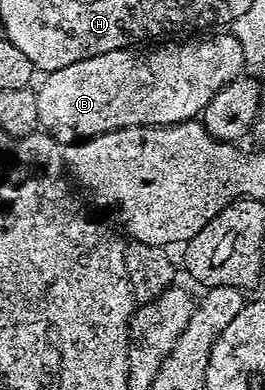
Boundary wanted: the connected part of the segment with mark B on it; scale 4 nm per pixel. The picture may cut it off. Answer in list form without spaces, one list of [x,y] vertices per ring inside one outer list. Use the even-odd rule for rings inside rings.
[[[193,38],[188,42],[177,42],[174,48],[161,48],[158,52],[153,52],[150,56],[136,56],[136,51],[122,50],[119,52],[108,52],[107,54],[99,54],[92,56],[86,60],[75,62],[71,66],[67,66],[63,70],[59,70],[45,80],[41,84],[41,89],[36,89],[35,95],[37,105],[39,106],[39,118],[41,119],[41,127],[52,139],[58,144],[64,146],[67,144],[75,144],[84,142],[94,136],[102,136],[105,132],[120,132],[122,128],[144,128],[146,126],[172,126],[174,124],[184,124],[192,121],[194,118],[200,117],[205,108],[215,98],[218,92],[234,79],[233,67],[237,64],[237,59],[243,56],[243,49],[240,43],[229,40],[201,40],[205,38]]]

